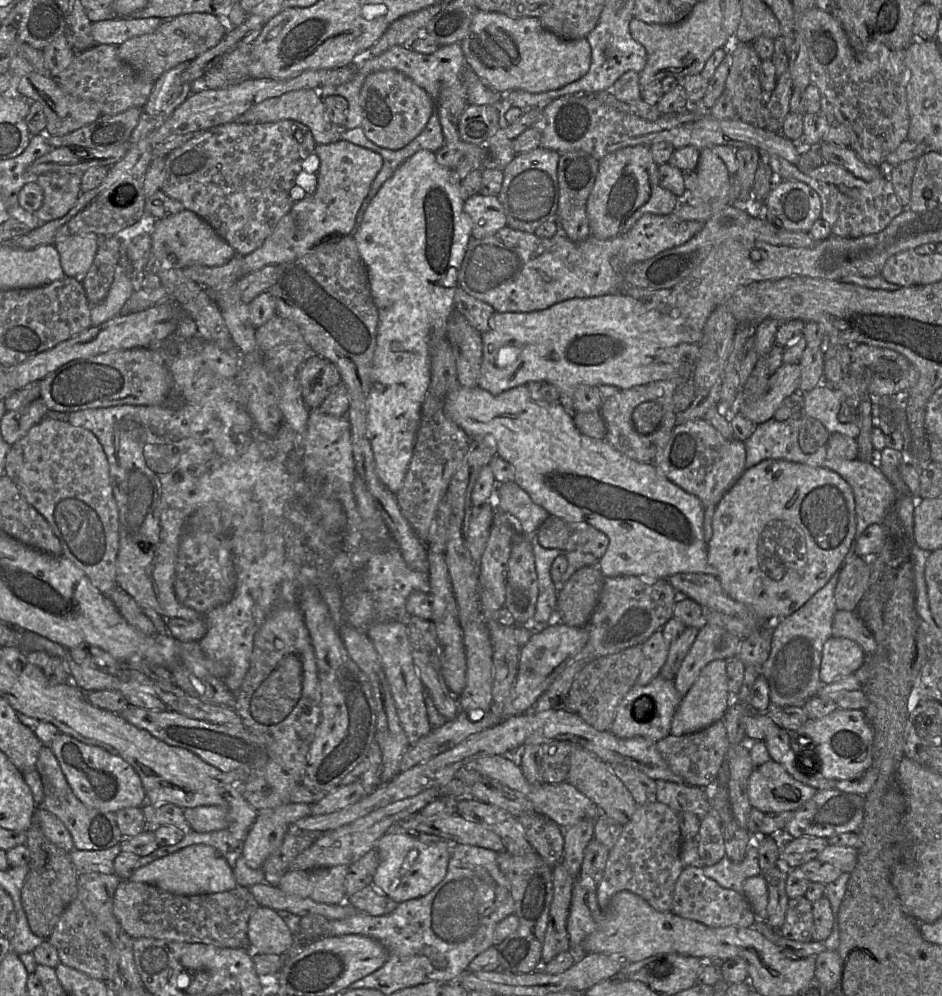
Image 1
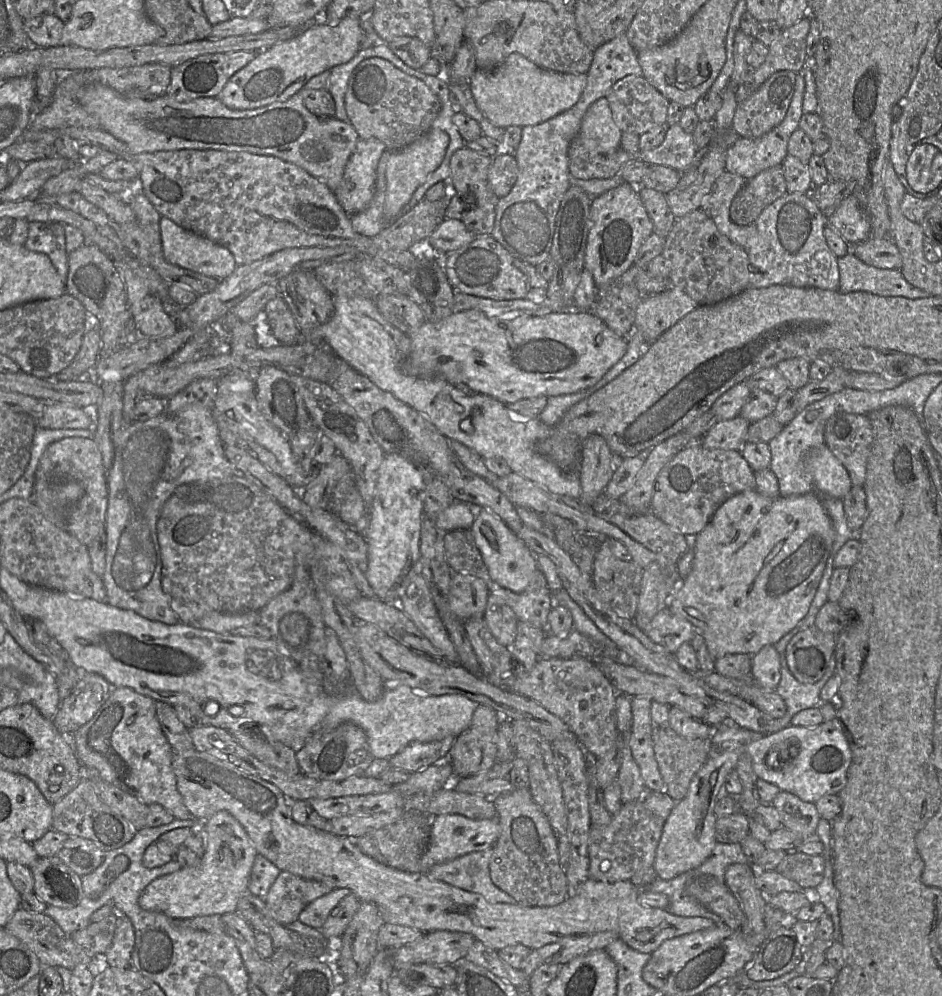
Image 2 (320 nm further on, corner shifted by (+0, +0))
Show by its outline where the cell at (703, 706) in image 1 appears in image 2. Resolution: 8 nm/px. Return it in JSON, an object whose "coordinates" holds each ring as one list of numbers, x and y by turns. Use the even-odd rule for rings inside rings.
{"coordinates":[[756,489,747,490,728,498,714,513,709,523,697,534,694,547,694,559,689,574,677,586,669,601,669,610,690,622,698,630,707,645,711,657,715,660,726,654,744,653,754,655,766,645,774,645,785,634,795,628,807,614,810,604,822,578,827,559,834,541,834,530,824,506,816,492,789,497,769,498]]}

